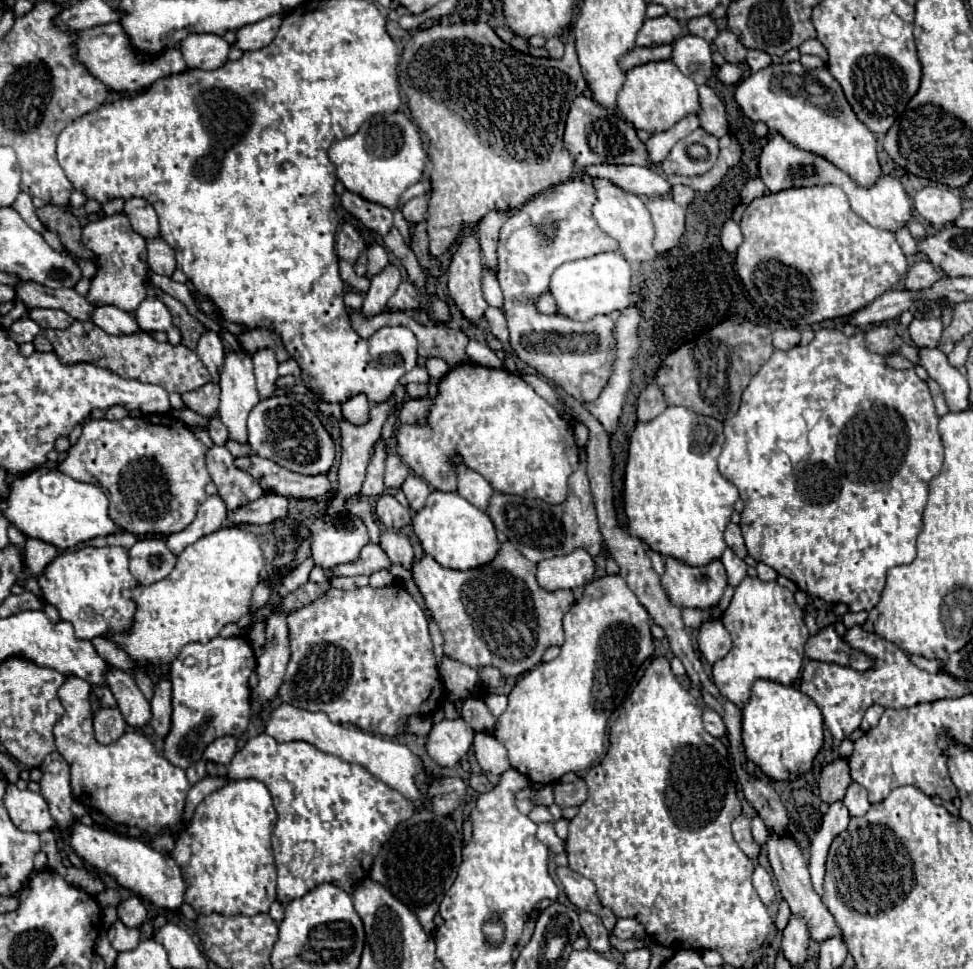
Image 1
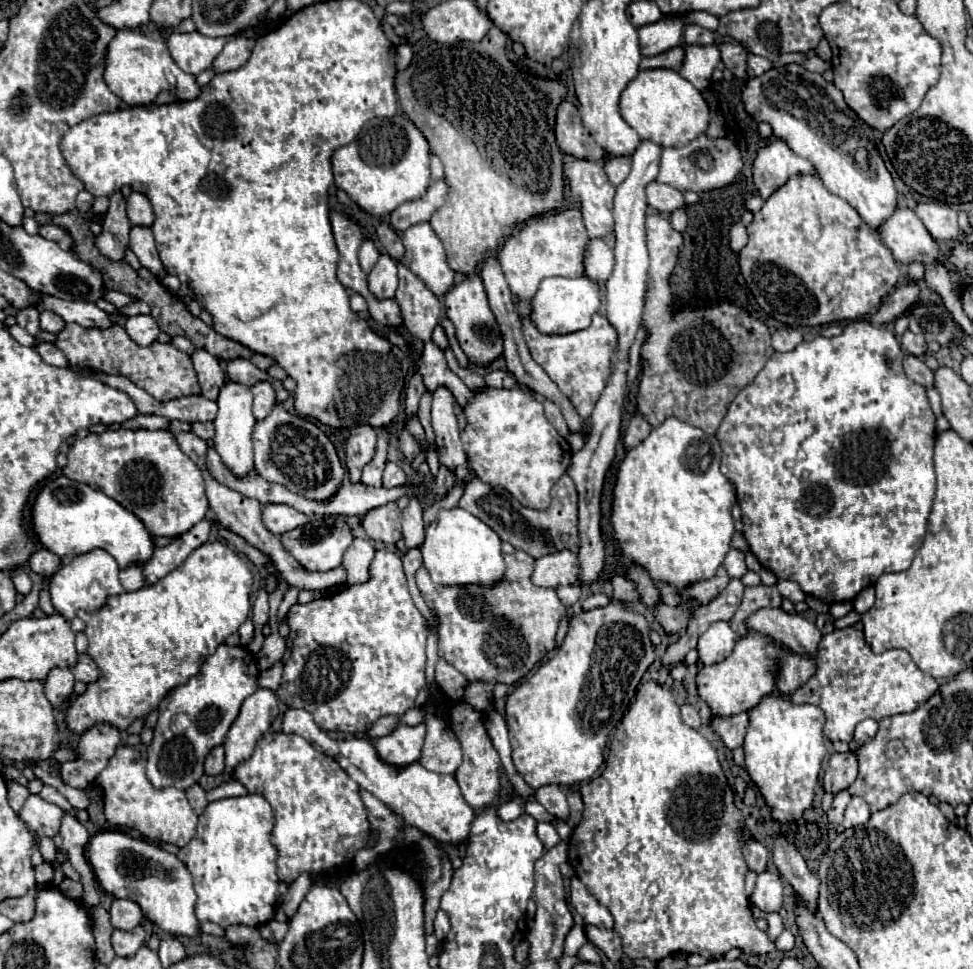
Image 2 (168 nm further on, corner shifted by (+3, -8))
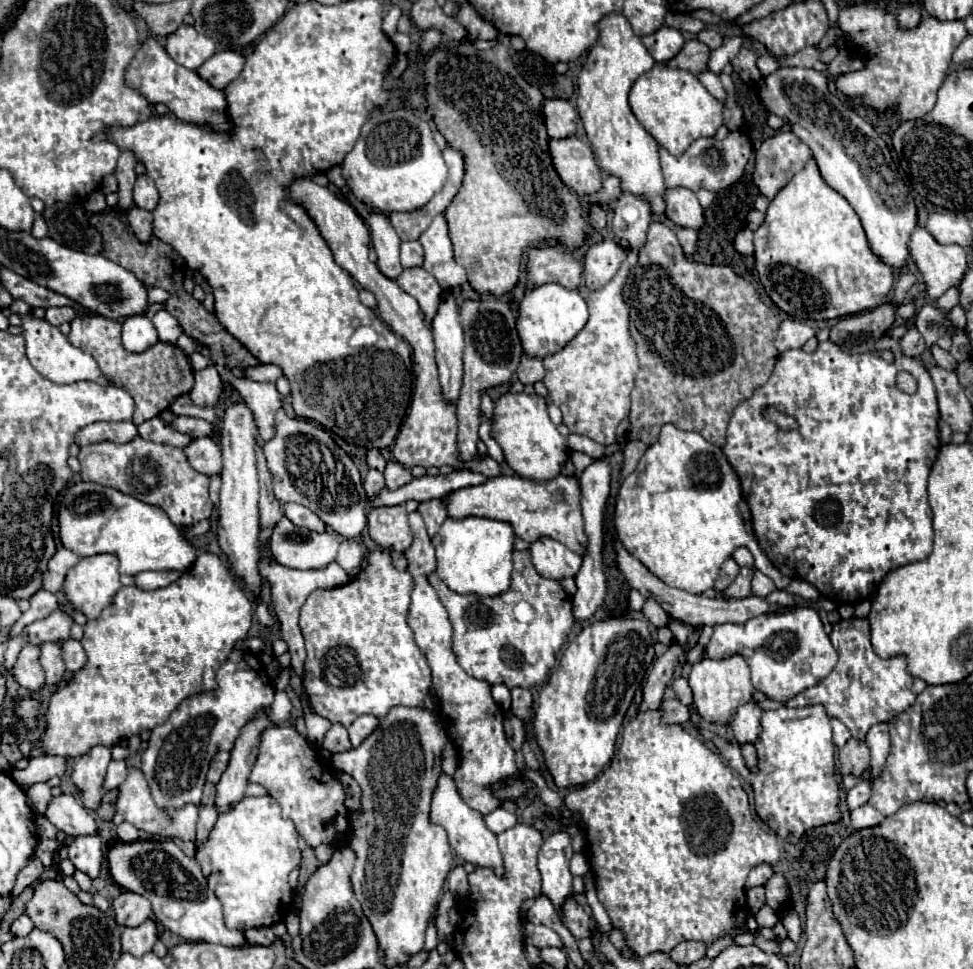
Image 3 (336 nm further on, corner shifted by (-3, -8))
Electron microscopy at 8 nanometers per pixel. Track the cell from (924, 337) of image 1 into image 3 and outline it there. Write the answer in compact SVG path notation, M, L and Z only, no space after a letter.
M910 326L908 332L900 338L900 348L902 348L904 356L912 356L912 358L918 358L926 350L924 338L914 326Z

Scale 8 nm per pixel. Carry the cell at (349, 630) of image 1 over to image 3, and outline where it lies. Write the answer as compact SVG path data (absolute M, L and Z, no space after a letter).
M376 550L376 552L370 552L368 554L368 568L362 570L356 578L352 578L350 582L342 584L342 586L334 586L334 588L324 588L324 590L314 590L308 600L304 602L302 610L300 610L300 628L302 628L302 634L304 634L304 640L306 640L306 652L308 652L308 658L306 658L306 676L304 676L304 690L308 692L308 698L310 698L310 704L312 708L328 718L332 724L344 724L344 726L350 726L358 716L362 714L372 714L376 718L384 718L388 714L388 710L392 706L422 706L424 704L424 696L430 692L430 666L428 666L428 660L424 656L424 652L416 646L414 642L414 634L412 630L408 628L406 624L406 614L408 614L408 606L410 606L410 592L412 592L412 576L404 570L396 570L394 564L392 564L392 558L386 550Z

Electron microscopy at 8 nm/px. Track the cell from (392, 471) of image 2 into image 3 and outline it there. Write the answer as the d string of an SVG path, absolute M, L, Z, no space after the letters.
M388 462L386 464L386 470L384 470L384 478L386 478L386 488L388 490L396 490L408 482L412 482L412 474L408 468L404 468L402 464L398 462Z

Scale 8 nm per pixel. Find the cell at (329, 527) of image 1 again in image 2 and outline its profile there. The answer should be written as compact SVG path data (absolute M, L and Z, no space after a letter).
M322 516L312 518L306 526L298 526L286 534L282 534L284 548L310 572L328 572L342 564L350 542L354 542L354 534L342 516Z

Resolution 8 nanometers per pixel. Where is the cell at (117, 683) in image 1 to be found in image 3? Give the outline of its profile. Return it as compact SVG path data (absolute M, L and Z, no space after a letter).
M68 638L62 644L62 660L64 660L64 664L66 664L66 668L70 672L80 670L86 664L86 654L84 654L82 644L78 640L74 640L74 638Z

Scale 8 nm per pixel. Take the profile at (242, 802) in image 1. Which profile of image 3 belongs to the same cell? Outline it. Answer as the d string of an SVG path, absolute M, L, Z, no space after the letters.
M248 796L230 812L218 816L208 840L198 846L196 860L208 886L222 902L228 928L260 928L282 922L290 912L292 888L288 874L300 864L296 826L282 818L280 804L272 796Z

